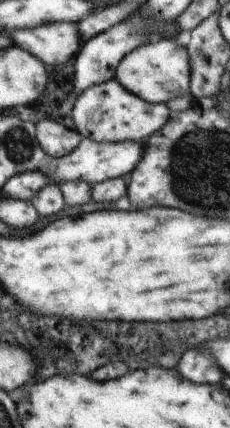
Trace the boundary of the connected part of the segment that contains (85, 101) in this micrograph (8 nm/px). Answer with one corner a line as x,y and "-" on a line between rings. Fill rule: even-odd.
116,78
85,89
75,101
69,124
82,138
95,142
144,143
153,133
164,127
170,110
166,104
151,104
128,91

